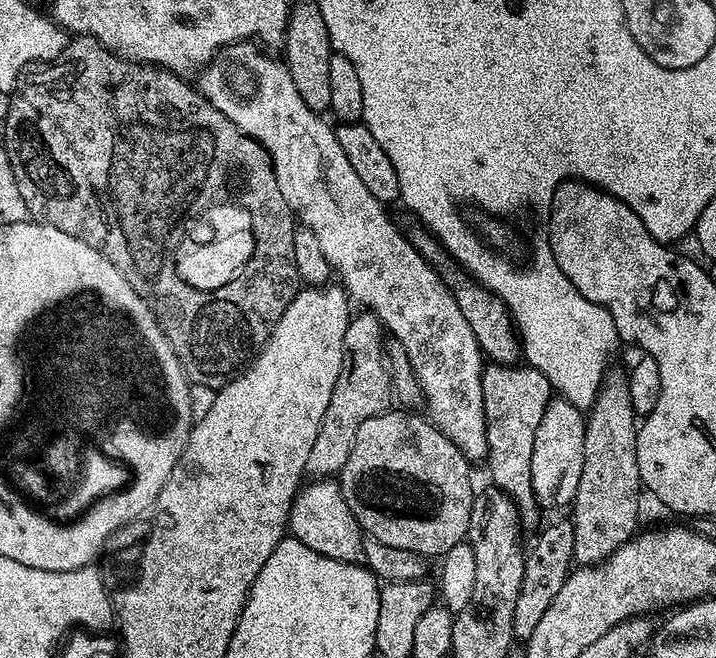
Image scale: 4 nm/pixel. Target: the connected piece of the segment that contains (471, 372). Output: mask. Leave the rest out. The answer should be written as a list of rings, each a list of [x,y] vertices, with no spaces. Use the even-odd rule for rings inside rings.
[[[256,42],[225,44],[199,73],[200,95],[267,150],[282,198],[286,198],[293,217],[314,232],[322,246],[322,254],[326,254],[326,262],[330,262],[344,291],[355,303],[357,300],[361,304],[361,309],[373,312],[394,339],[402,342],[410,358],[412,372],[420,383],[420,394],[426,408],[428,404],[427,419],[446,438],[450,438],[458,450],[462,450],[466,459],[470,462],[483,461],[488,455],[482,398],[486,357],[478,346],[478,338],[474,338],[474,330],[470,330],[470,322],[466,322],[466,314],[458,310],[451,287],[440,281],[436,273],[439,271],[420,255],[407,235],[403,236],[396,229],[395,222],[384,213],[387,212],[385,205],[377,202],[374,194],[370,194],[358,179],[358,174],[354,174],[346,153],[342,146],[338,146],[335,127],[331,123],[328,125],[321,113],[312,112],[310,106],[302,102],[287,64],[283,59],[263,56],[260,51],[261,45]]]

